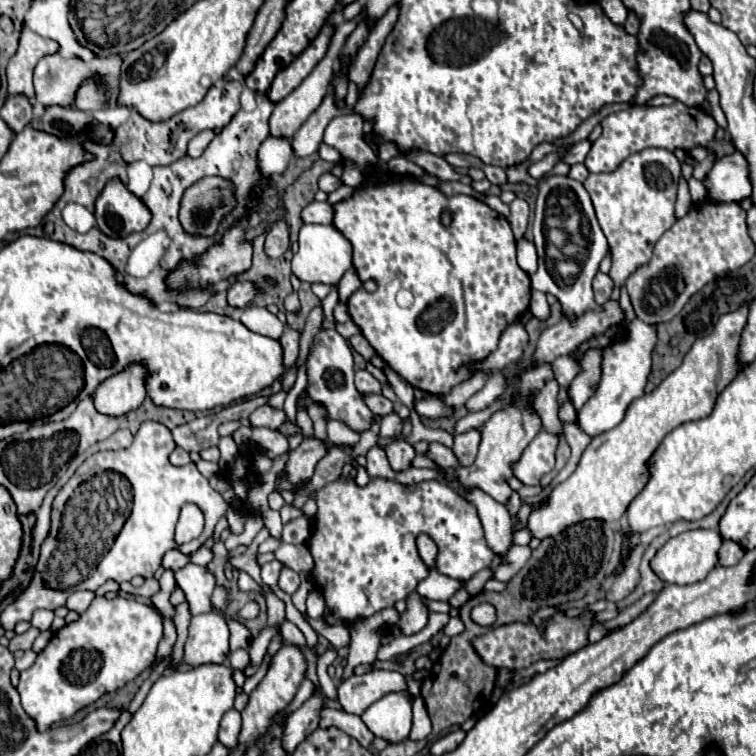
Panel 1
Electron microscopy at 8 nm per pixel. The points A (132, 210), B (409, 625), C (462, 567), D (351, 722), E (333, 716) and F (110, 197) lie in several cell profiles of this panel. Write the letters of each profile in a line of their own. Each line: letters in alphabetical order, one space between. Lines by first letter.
A F
B
C
D E

